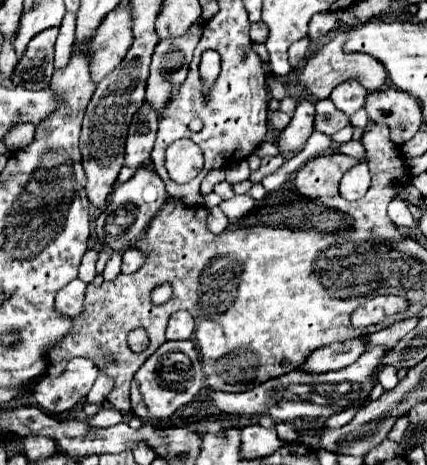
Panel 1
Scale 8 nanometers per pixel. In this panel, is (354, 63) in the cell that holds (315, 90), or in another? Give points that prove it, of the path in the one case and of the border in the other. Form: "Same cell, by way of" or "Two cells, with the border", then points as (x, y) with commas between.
Same cell, by way of (334, 75)

